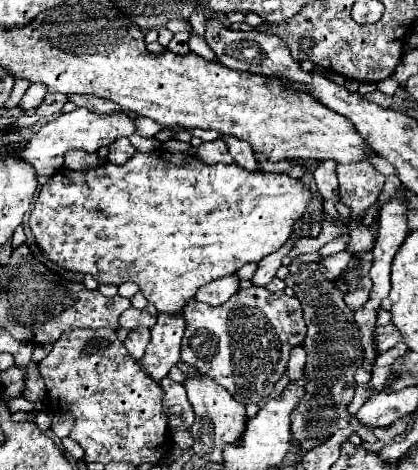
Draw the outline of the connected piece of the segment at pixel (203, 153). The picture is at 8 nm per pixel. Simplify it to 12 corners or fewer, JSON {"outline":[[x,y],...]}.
{"outline":[[223,139],[201,143],[197,157],[209,165],[233,163]]}

